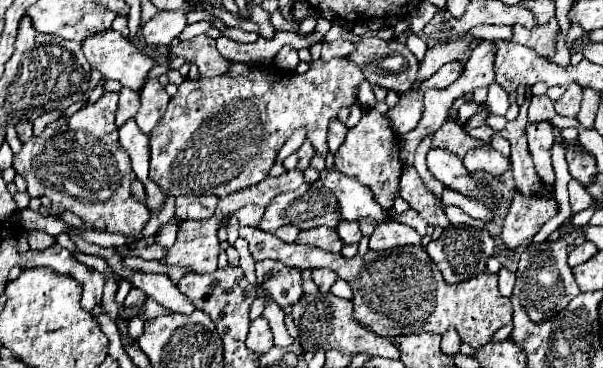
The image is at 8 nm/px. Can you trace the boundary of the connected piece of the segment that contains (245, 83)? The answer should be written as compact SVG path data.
M332 58L328 62L316 60L304 74L298 72L266 72L258 64L230 62L226 74L204 80L186 78L156 128L150 132L150 180L154 180L166 194L214 194L228 196L238 190L256 186L264 180L274 166L274 158L294 130L304 128L306 140L312 144L316 154L326 156L326 132L328 124L340 108L352 106L358 100L360 84L364 82L362 70L348 58Z

